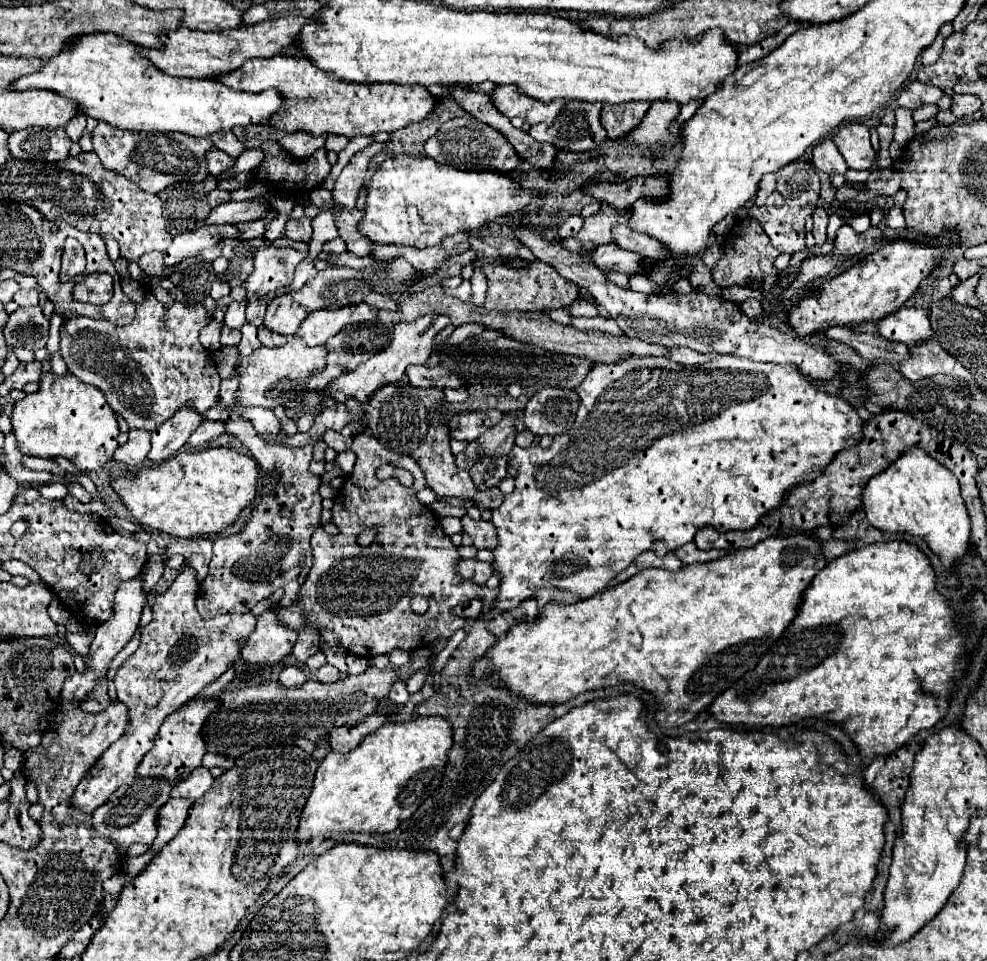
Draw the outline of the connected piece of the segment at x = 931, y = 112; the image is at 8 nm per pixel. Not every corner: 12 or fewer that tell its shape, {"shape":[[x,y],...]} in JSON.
{"shape":[[921,106],[913,112],[915,122],[931,120],[937,116],[939,106]]}

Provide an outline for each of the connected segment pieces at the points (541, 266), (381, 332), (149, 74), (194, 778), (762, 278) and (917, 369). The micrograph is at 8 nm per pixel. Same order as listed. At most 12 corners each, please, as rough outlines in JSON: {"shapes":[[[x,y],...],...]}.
{"shapes":[[[549,262],[483,264],[485,310],[539,312],[579,296]],[[393,324],[345,326],[327,344],[327,360],[355,370],[381,352]],[[117,34],[75,38],[13,90],[123,130],[263,124],[277,90],[161,74]],[[197,768],[173,788],[171,798],[197,800],[215,778],[207,768]],[[745,218],[715,264],[723,288],[761,292],[777,284],[771,246],[757,220]],[[933,338],[909,348],[899,366],[911,382],[969,370]]]}

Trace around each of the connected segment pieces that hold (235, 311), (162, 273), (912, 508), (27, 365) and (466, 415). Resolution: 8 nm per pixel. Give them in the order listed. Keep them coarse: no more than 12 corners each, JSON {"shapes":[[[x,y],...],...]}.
{"shapes":[[[231,302],[225,310],[225,324],[241,328],[245,324],[247,302]],[[157,251],[138,261],[145,275],[169,277],[163,255]],[[905,450],[863,488],[875,528],[927,540],[947,570],[971,526],[959,482]],[[21,362],[9,380],[11,390],[37,382],[41,362]],[[499,410],[461,412],[449,420],[451,436],[477,440],[503,418]]]}

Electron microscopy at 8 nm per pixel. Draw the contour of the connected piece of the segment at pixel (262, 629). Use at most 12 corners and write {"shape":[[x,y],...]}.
{"shape":[[273,604],[259,616],[241,658],[255,668],[277,666],[297,634],[277,622]]}

